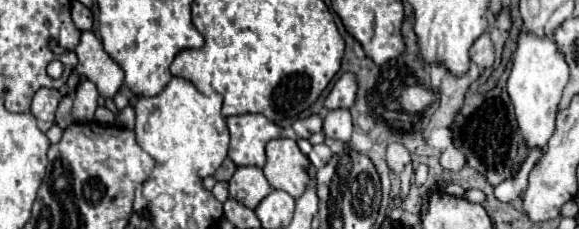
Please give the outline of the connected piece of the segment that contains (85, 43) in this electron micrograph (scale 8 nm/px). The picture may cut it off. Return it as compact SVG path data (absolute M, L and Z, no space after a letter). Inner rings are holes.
M82 32L80 44L74 48L74 52L78 56L78 74L92 80L102 98L114 98L124 84L124 72L108 56L94 32Z

